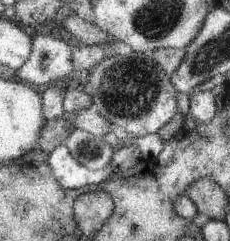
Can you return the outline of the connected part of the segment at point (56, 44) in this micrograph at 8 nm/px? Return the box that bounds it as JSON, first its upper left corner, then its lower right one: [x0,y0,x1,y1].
[17,33,75,89]

